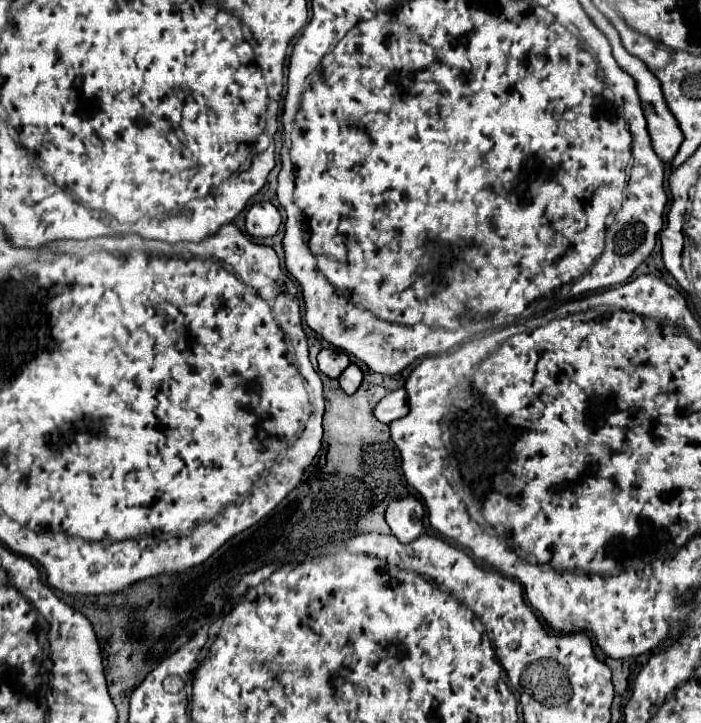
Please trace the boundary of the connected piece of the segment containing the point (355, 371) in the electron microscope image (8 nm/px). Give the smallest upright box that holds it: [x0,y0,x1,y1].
[338,364,362,394]

